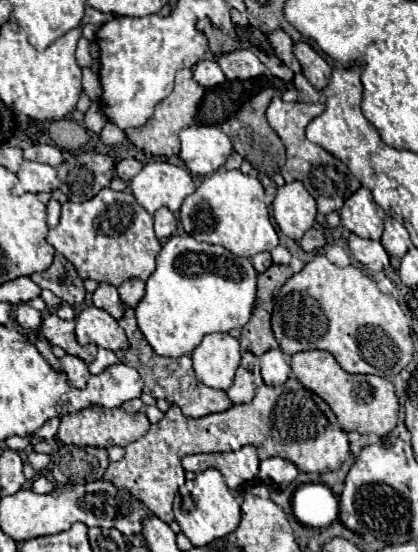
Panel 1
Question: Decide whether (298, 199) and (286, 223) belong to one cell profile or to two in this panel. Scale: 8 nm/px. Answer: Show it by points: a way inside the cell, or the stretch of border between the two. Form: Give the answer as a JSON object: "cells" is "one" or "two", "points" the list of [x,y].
{"cells":"one","points":[[280,209]]}

